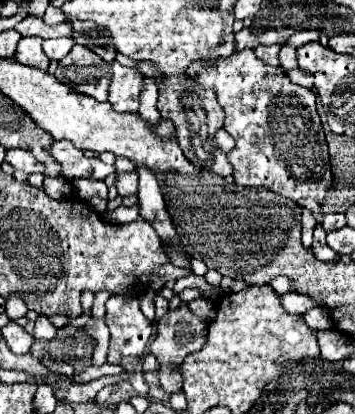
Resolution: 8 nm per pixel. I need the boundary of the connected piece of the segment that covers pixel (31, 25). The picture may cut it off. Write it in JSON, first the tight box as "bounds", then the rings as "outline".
{"bounds":[16,16,72,38],"outline":[[[26,16],[16,28],[20,36],[40,36],[40,38],[58,38],[58,36],[70,36],[72,38],[72,26],[68,22],[48,26],[38,16]]]}

